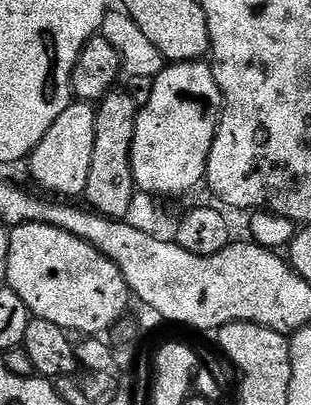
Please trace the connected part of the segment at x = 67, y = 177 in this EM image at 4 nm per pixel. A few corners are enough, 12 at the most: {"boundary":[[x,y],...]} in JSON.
{"boundary":[[75,100],[29,155],[40,191],[86,195],[95,111]]}

